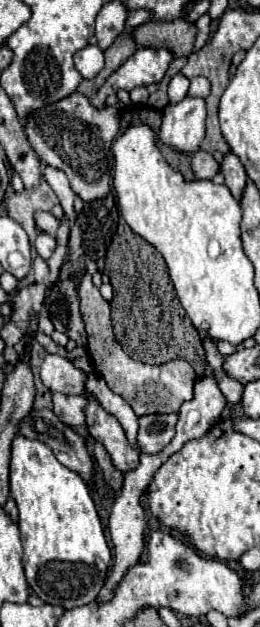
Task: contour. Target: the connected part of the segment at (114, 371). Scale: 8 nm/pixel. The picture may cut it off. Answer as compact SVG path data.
M85 273L77 287L81 319L85 323L89 335L89 357L93 361L95 371L105 379L109 389L123 397L135 411L137 417L151 415L151 413L177 413L181 403L193 399L193 385L195 385L195 371L193 367L183 361L175 359L159 367L151 367L139 361L133 361L127 353L123 353L121 345L115 341L111 317L109 317L109 303L101 297L99 289L91 283L91 275Z

